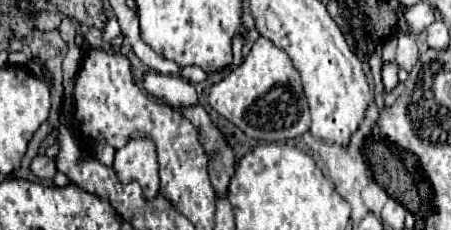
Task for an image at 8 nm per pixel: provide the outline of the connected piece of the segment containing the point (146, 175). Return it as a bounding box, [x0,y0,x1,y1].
[114,139,158,201]

